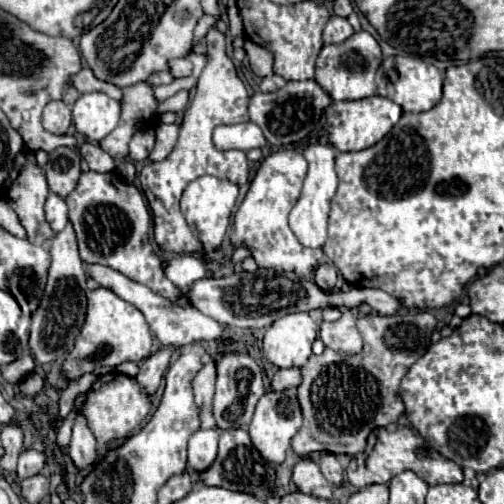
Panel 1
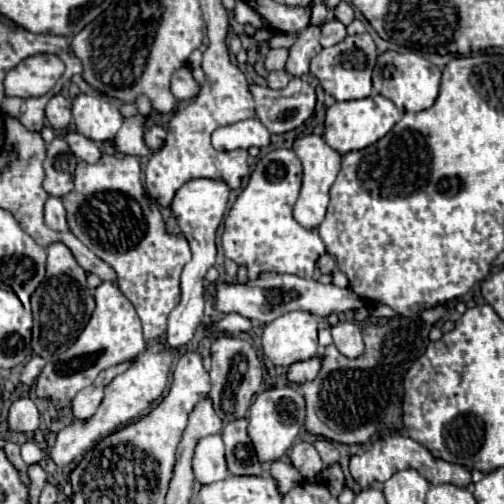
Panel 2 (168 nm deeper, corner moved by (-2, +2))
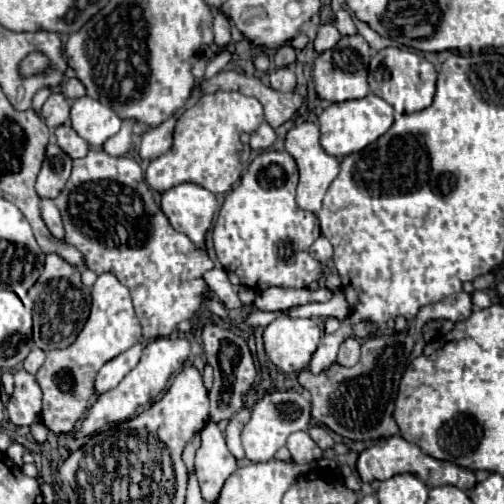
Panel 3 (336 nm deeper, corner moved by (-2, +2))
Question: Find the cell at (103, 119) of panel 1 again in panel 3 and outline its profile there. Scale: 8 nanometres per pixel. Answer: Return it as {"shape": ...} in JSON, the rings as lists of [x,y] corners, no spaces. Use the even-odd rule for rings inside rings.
{"shape":[[[80,97],[72,103],[70,109],[72,129],[90,145],[100,147],[104,141],[120,131],[122,119],[108,107],[96,99]]]}

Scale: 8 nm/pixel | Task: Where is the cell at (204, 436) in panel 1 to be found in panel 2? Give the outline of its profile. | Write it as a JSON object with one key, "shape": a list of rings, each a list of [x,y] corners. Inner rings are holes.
{"shape":[[[210,435],[204,437],[196,445],[194,453],[194,475],[196,481],[202,485],[222,481],[230,475],[226,469],[226,459],[224,459],[224,443],[220,435]]]}

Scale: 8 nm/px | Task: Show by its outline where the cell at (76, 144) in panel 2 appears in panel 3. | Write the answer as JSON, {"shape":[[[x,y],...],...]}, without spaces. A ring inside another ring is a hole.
{"shape":[[[60,125],[56,129],[56,143],[72,157],[72,159],[80,159],[86,157],[88,153],[88,143],[70,127],[70,125]]]}

